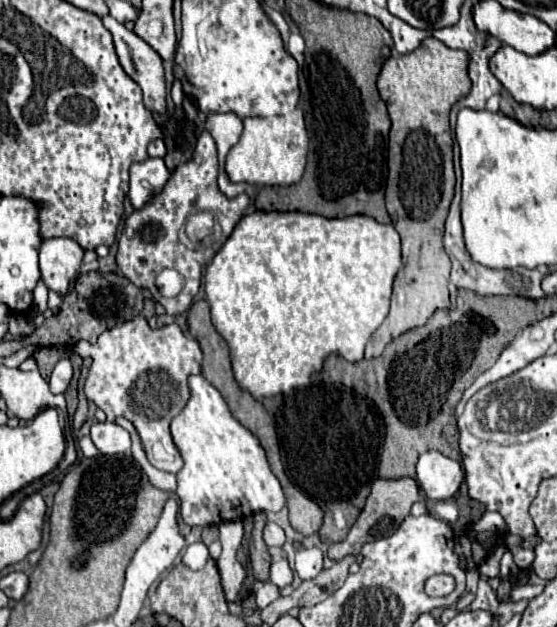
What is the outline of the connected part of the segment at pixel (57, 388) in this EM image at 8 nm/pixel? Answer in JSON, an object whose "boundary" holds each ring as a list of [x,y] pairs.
{"boundary":[[[59,360],[57,366],[53,368],[51,376],[49,376],[49,388],[53,394],[63,394],[71,382],[73,376],[73,366],[69,360]]]}

